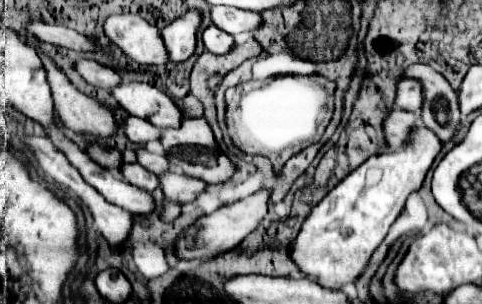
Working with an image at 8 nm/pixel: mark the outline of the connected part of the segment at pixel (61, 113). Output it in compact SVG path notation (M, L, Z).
M38 51L38 55L48 69L50 87L54 91L54 111L62 119L64 127L70 127L76 133L88 133L96 137L114 135L118 125L112 113L92 97L80 93L74 85L70 85L64 73L42 51Z

